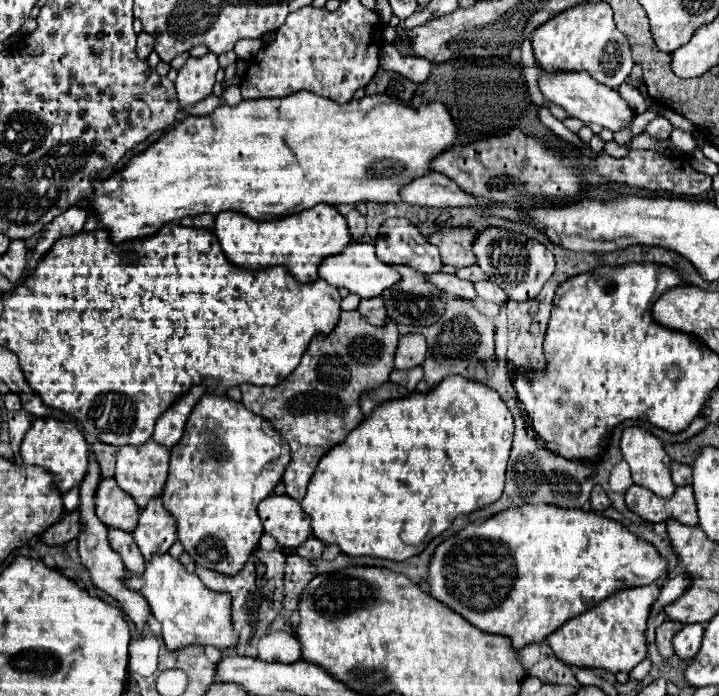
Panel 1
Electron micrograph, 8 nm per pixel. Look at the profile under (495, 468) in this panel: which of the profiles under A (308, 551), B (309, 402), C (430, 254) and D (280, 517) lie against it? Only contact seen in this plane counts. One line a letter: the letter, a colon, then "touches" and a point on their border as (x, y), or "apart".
A: touches (320, 539)
B: touches (325, 453)
C: apart
D: touches (307, 515)

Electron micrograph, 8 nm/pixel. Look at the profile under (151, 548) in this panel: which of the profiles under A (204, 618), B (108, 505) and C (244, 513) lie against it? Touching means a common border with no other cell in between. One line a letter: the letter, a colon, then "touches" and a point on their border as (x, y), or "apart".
A: touches (157, 554)
B: touches (137, 521)
C: touches (171, 515)

